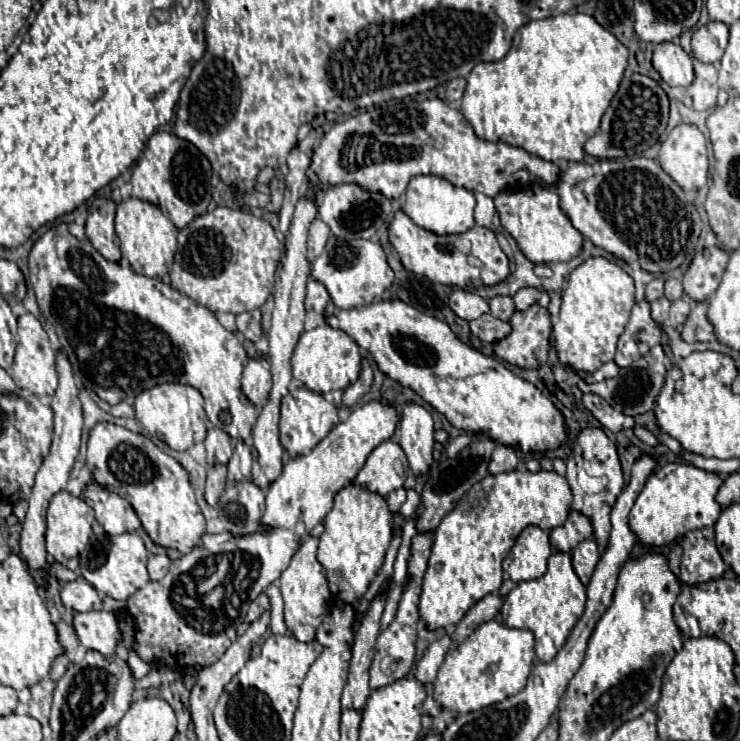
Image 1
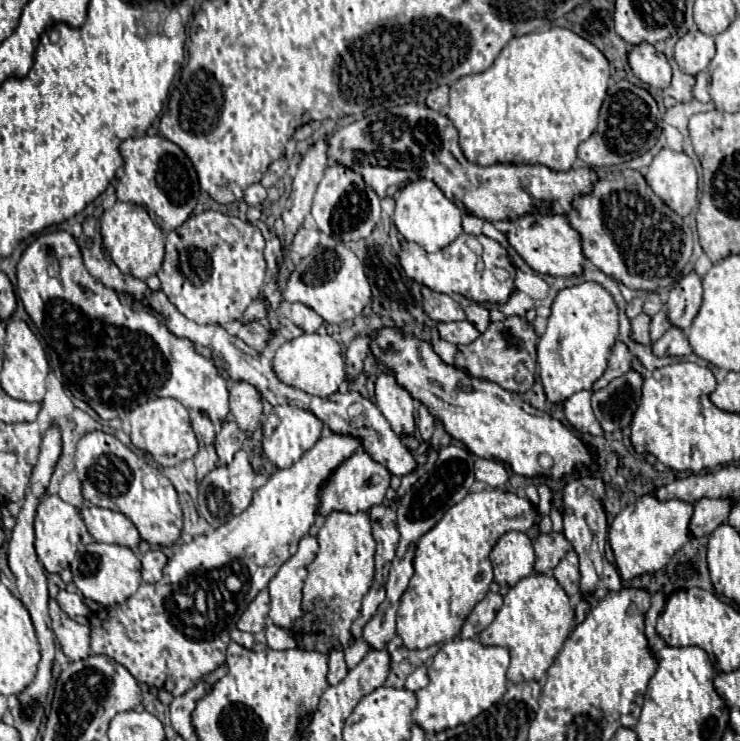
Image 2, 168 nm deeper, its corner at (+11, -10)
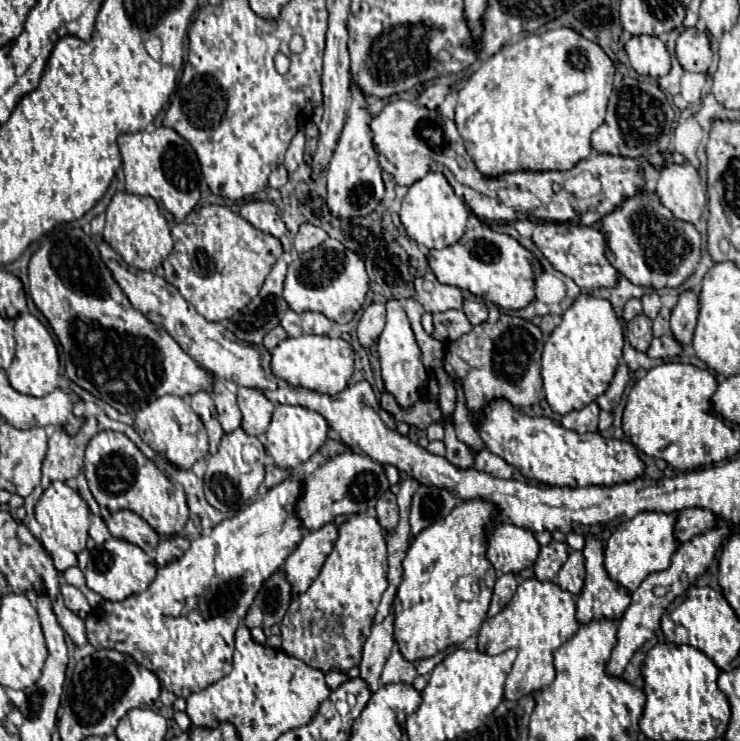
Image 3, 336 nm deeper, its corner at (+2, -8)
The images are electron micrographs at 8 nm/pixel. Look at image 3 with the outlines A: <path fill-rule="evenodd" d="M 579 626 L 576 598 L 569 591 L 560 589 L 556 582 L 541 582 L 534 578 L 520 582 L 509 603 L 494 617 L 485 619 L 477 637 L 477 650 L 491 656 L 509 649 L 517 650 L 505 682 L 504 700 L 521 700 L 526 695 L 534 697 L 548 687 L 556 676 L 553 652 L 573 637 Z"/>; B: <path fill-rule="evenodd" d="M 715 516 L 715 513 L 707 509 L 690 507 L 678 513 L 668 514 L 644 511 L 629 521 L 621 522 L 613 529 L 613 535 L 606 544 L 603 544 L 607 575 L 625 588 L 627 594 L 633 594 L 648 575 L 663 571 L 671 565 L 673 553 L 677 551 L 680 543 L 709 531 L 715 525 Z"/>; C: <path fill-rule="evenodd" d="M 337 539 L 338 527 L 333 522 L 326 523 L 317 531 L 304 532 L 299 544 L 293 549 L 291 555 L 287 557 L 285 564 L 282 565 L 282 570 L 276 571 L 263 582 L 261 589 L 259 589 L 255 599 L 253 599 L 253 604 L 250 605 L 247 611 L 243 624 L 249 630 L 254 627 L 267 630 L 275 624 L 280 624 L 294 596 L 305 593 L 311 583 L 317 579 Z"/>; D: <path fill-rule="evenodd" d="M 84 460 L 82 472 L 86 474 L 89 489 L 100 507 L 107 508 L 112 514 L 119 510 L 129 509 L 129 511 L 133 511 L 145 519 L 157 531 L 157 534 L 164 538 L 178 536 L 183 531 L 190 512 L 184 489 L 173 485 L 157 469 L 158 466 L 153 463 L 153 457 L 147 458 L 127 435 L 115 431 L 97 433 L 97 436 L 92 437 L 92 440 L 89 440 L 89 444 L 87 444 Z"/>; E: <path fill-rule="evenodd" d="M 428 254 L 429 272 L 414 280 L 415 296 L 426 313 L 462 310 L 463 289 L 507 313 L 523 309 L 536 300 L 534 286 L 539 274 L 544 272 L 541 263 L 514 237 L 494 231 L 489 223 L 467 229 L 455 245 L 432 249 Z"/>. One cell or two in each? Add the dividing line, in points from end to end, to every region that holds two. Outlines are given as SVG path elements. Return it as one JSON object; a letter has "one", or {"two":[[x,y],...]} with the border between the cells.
{"A":"one","B":{"two":[[678,513],[674,521],[672,534],[680,542]]},"C":{"two":[[282,569],[291,586],[293,596]]},"D":"one","E":{"two":[[430,269],[441,282],[452,284],[460,290]]}}

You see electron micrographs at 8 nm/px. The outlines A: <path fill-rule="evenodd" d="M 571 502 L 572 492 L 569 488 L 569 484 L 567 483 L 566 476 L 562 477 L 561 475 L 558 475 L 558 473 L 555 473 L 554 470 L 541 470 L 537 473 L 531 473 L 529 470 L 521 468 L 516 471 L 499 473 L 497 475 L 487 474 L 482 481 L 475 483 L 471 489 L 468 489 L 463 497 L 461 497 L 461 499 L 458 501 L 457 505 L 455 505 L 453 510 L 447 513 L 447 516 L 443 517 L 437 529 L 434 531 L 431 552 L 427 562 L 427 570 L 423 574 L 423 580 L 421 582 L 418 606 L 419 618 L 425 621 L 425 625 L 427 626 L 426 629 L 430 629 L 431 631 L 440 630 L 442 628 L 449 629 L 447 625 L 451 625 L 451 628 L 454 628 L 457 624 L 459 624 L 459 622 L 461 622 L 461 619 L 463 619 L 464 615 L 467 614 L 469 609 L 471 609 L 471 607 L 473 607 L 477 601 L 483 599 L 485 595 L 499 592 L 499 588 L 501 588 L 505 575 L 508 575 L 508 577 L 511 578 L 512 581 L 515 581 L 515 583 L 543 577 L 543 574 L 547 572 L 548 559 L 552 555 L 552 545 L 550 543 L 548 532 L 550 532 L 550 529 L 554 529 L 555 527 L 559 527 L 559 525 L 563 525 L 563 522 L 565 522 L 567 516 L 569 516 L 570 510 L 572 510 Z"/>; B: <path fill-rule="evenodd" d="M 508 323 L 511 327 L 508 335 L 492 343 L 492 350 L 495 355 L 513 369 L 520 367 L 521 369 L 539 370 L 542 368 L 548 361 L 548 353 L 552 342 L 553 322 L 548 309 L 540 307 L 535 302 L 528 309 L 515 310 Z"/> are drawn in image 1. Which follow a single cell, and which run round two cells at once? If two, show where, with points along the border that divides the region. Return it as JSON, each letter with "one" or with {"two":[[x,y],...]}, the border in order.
{"A":{"two":[[547,532],[536,524],[529,524],[514,539],[508,555],[503,560],[505,574]]},"B":"one"}

